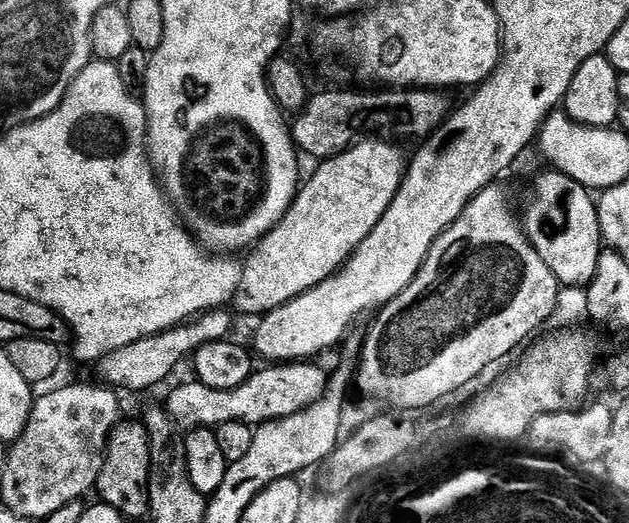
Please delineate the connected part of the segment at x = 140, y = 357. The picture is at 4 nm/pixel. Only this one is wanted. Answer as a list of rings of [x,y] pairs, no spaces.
[[[225,308],[204,311],[192,320],[182,322],[180,326],[172,326],[170,330],[152,334],[143,340],[135,340],[135,344],[127,344],[127,348],[111,352],[103,359],[106,378],[104,381],[110,387],[120,388],[122,391],[147,390],[151,386],[167,381],[172,376],[173,369],[185,357],[186,361],[201,346],[212,342],[225,342],[230,337],[228,334],[233,330],[233,318],[227,311]]]

